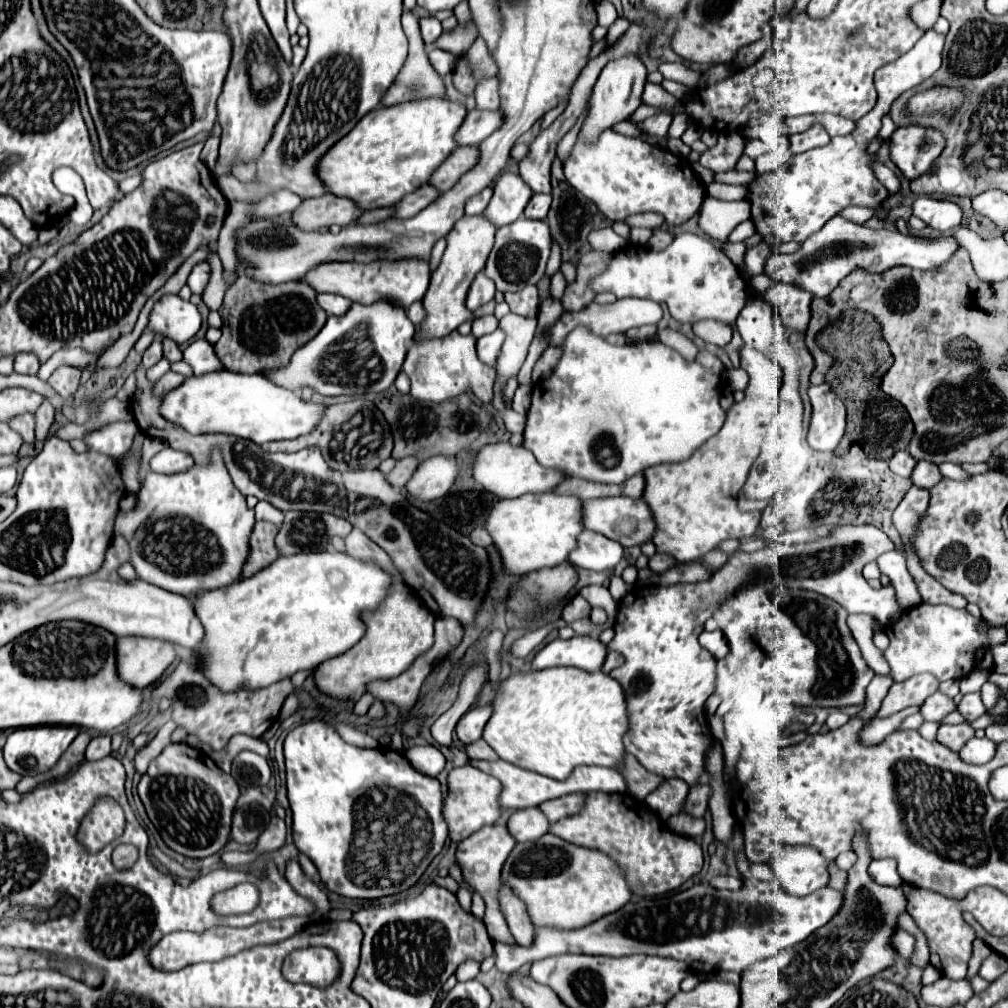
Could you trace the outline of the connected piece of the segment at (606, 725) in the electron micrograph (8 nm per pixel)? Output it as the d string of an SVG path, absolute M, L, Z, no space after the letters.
M555 666L549 670L529 670L529 672L515 672L509 678L499 682L497 694L491 700L493 714L489 724L485 724L483 740L497 752L501 760L509 764L521 766L525 770L565 780L575 766L607 766L607 768L621 768L625 746L623 734L629 728L627 710L625 710L625 696L621 686L603 674L585 672L573 666Z

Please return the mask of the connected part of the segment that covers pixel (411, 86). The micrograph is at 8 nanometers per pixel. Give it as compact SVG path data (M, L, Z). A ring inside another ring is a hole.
M409 10L403 12L403 28L409 38L409 54L393 86L389 86L389 90L381 98L381 104L393 106L401 102L411 102L413 94L445 98L443 80L431 66L425 52L425 42L419 32L419 18Z

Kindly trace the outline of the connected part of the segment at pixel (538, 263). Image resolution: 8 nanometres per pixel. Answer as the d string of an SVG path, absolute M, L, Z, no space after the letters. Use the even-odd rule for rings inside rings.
M519 218L513 224L501 226L495 234L495 246L489 254L485 274L497 284L499 292L519 292L529 284L537 284L545 274L545 264L551 250L549 226L543 220Z

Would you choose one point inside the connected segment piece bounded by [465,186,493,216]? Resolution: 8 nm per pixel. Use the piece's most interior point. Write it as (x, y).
(476, 205)

